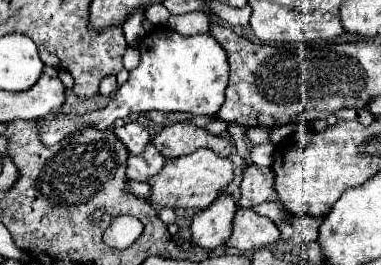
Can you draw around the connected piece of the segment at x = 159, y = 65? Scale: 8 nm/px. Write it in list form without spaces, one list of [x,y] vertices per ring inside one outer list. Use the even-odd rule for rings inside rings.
[[[158,26],[140,40],[140,66],[130,72],[130,78],[124,86],[118,88],[112,102],[98,112],[88,112],[84,116],[74,114],[56,114],[38,120],[40,136],[44,144],[56,144],[70,132],[80,130],[82,126],[108,128],[116,120],[130,116],[132,112],[190,112],[192,116],[216,114],[224,102],[224,90],[228,84],[228,60],[224,48],[210,34],[180,36],[168,26]]]

